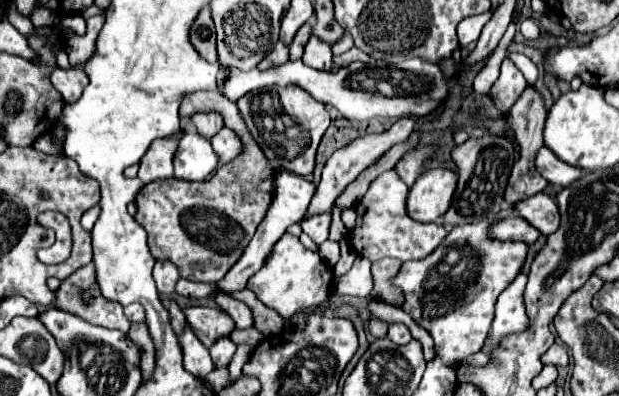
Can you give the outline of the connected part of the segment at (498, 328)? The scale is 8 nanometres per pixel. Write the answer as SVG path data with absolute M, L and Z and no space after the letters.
M519 273L515 277L515 281L499 295L497 299L497 311L495 311L495 319L493 319L493 327L491 327L491 335L487 337L485 345L481 351L467 357L462 364L468 366L484 366L489 361L489 355L497 347L497 343L501 341L503 335L509 335L513 331L521 331L527 323L527 315L525 315L525 307L523 307L523 289L527 283L527 275Z

